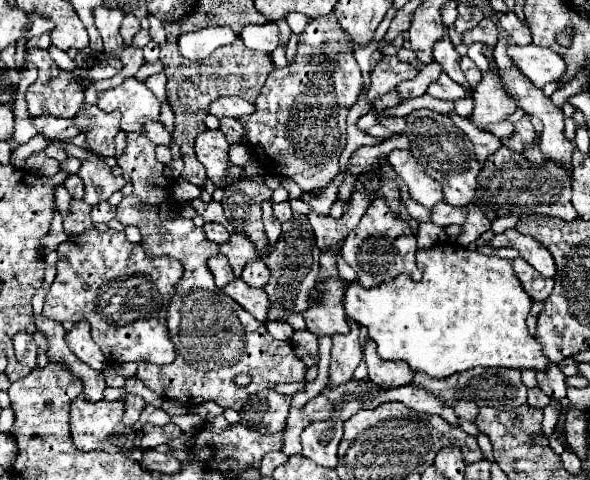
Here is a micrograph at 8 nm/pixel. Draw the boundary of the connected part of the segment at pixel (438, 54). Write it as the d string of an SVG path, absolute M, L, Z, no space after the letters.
M445 32L445 38L435 44L435 60L441 64L443 72L445 72L451 80L457 80L459 86L467 88L467 92L473 92L473 88L467 84L467 80L465 80L465 76L463 76L463 72L461 72L461 68L459 68L461 56L455 52L455 48L453 48L447 32Z

